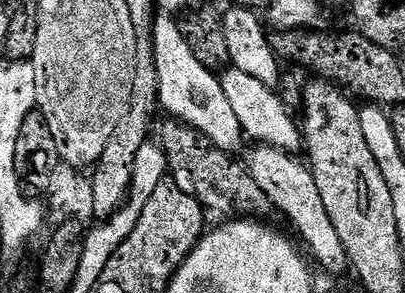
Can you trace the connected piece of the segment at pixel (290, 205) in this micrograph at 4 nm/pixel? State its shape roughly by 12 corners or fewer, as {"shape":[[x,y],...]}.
{"shape":[[259,144],[245,162],[321,269],[348,273],[345,244],[310,165]]}

